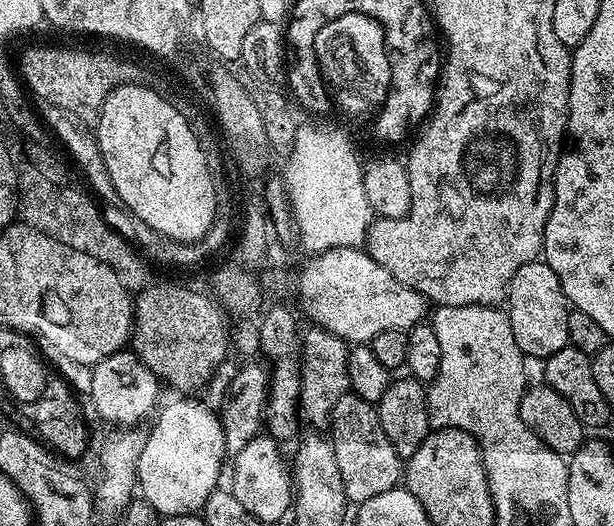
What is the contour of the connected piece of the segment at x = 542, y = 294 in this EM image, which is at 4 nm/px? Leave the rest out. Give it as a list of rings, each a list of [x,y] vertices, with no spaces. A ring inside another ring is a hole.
[[[543,259],[526,262],[526,266],[522,266],[518,274],[514,274],[514,278],[510,278],[506,311],[510,318],[510,330],[514,330],[514,342],[518,342],[525,357],[547,358],[558,354],[558,350],[569,347],[570,305],[562,290],[562,282],[558,282],[558,274],[554,274],[554,270],[550,270]]]

